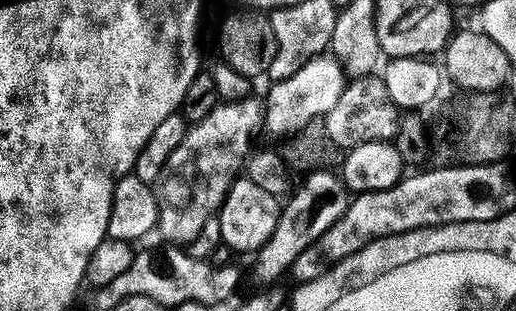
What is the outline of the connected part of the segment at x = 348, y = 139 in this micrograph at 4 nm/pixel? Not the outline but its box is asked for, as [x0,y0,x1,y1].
[324,76,400,152]

